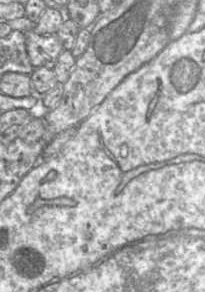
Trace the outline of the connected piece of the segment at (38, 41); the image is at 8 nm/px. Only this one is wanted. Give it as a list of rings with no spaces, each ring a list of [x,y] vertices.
[[[31,26],[24,27],[24,31],[27,54],[32,66],[53,69],[59,55],[65,50],[57,33],[39,35]]]

